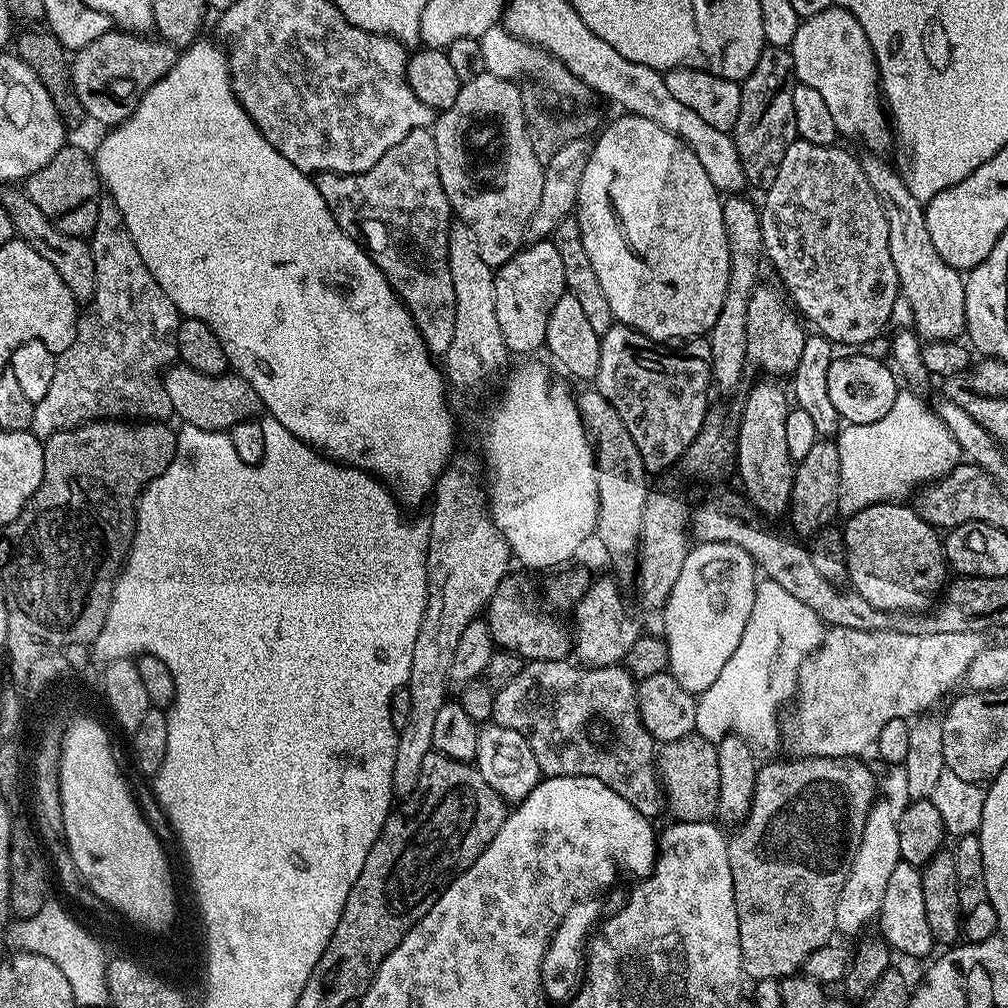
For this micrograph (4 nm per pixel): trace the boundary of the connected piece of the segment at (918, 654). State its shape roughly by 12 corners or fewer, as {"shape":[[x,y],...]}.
{"shape":[[829,627],[800,756],[860,758],[963,681],[978,632]]}

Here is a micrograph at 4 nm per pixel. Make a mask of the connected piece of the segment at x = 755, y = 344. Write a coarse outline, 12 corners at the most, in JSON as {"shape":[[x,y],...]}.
{"shape":[[760,282],[746,306],[747,359],[788,378],[806,328],[785,293]]}

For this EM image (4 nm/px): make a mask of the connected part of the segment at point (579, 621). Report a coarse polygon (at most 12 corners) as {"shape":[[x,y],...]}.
{"shape":[[593,579],[574,606],[571,655],[620,664],[642,635],[612,580]]}

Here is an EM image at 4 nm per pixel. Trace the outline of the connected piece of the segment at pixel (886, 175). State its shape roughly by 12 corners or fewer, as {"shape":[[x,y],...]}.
{"shape":[[880,154],[859,157],[890,230],[915,331],[965,331],[964,281],[934,250],[925,205]]}

